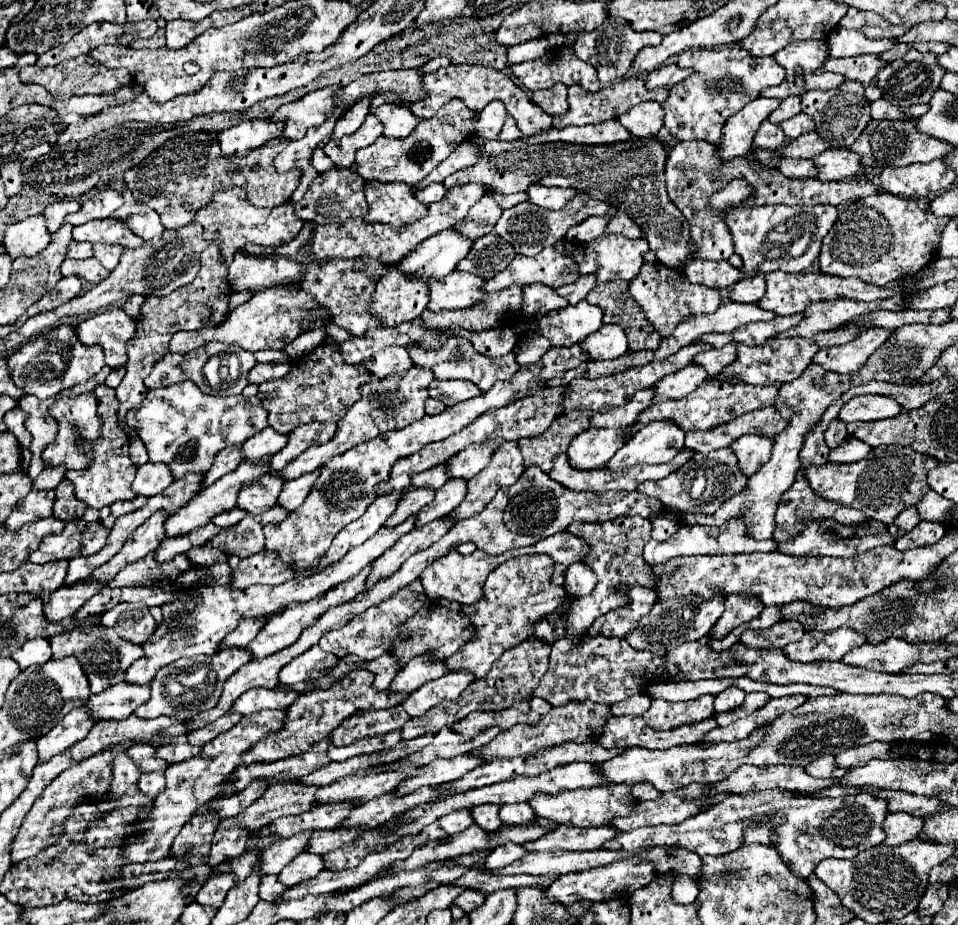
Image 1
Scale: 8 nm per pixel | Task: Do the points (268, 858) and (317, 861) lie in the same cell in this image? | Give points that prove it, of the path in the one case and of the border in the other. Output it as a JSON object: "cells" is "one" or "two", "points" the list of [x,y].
{"cells":"two","points":[[278,875],[287,864],[291,863],[291,860],[294,860],[305,851]]}

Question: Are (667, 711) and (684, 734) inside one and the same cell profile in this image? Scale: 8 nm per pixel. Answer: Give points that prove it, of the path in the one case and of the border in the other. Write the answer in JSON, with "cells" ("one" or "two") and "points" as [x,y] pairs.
{"cells":"two","points":[[643,717],[647,726],[658,731],[665,731],[679,726],[702,722],[715,715]]}

